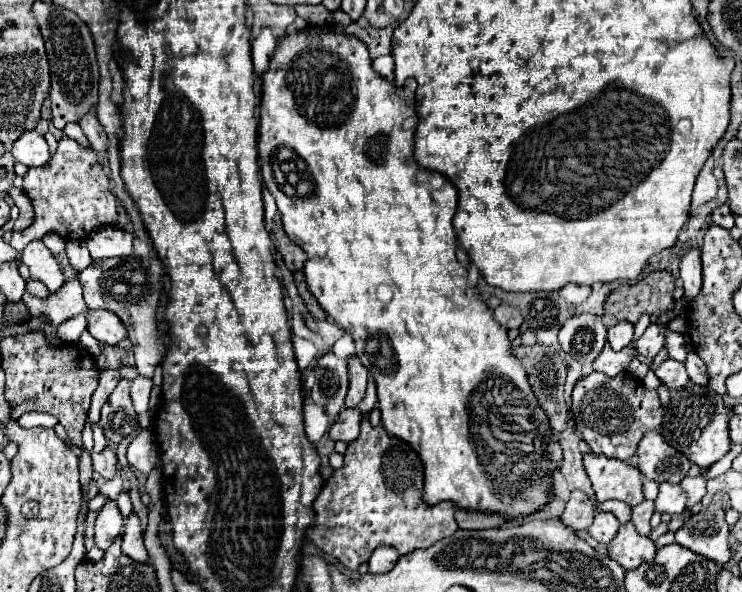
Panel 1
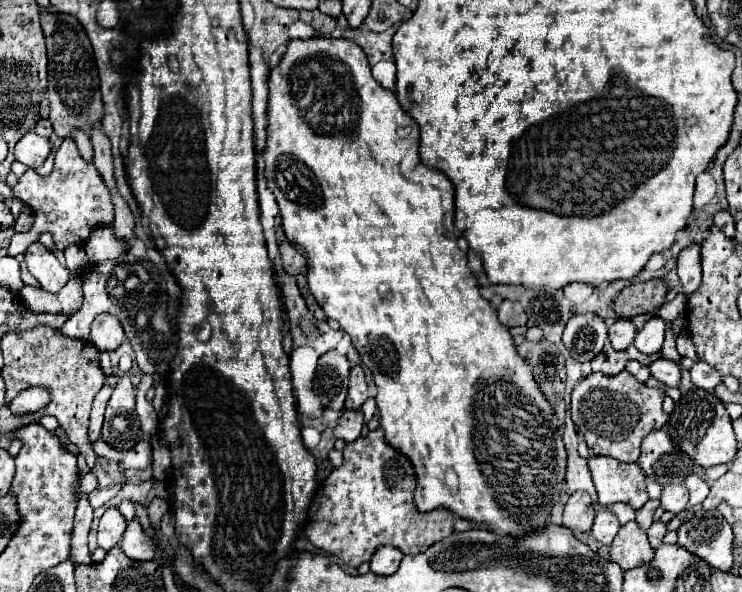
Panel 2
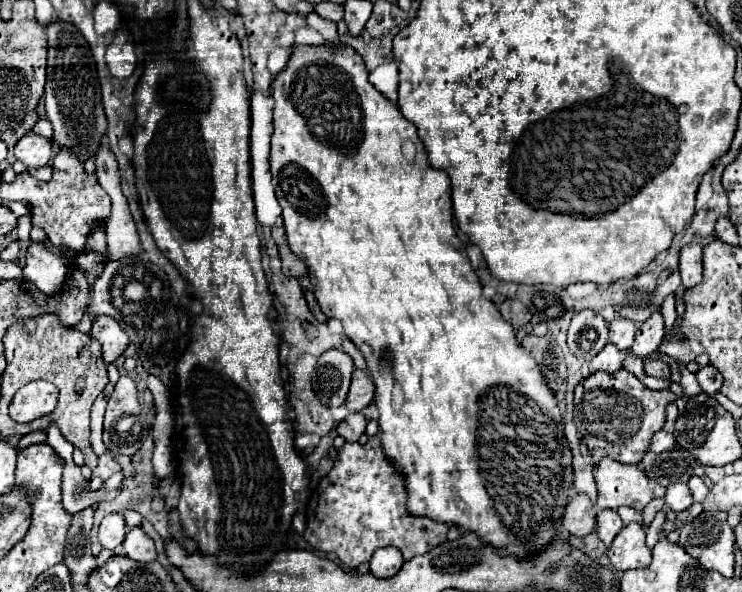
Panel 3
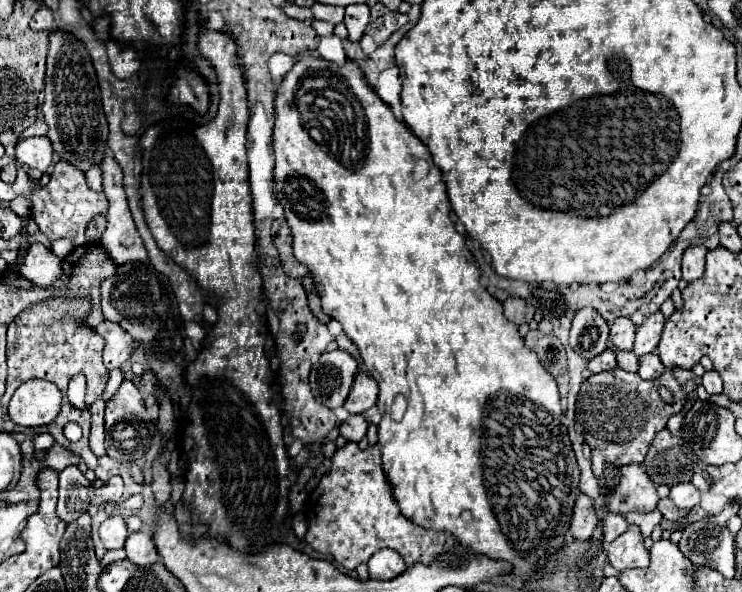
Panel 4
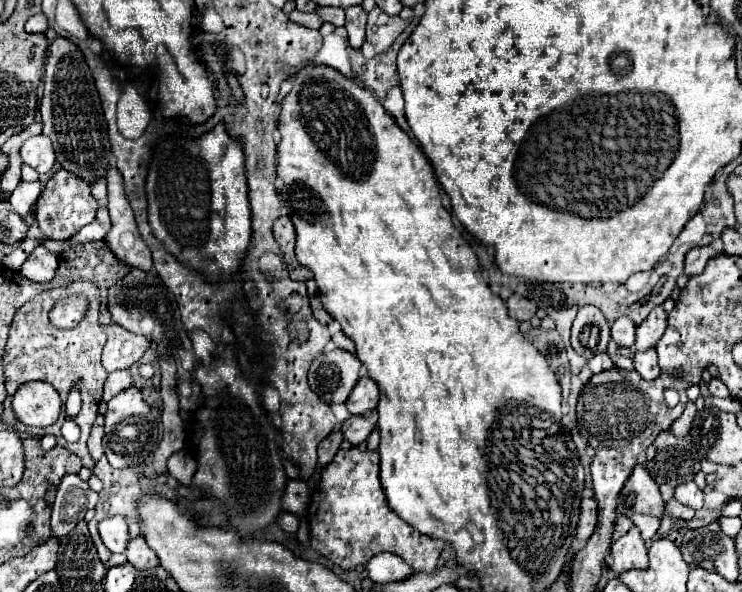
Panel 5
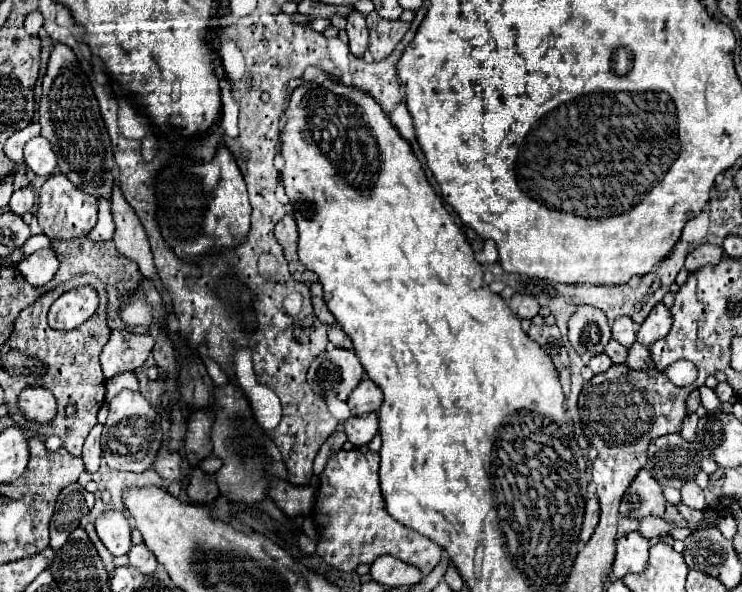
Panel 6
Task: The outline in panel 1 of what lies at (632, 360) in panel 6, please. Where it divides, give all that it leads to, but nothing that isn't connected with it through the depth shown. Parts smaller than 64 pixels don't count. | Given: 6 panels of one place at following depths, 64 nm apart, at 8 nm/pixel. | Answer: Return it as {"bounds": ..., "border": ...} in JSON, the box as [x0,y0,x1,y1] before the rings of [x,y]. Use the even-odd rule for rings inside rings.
{"bounds":[654,360,690,390],"border":[[[664,360],[664,362],[654,370],[654,374],[662,380],[662,384],[666,384],[668,388],[674,388],[674,390],[684,388],[684,386],[690,382],[684,364],[682,364],[682,362],[676,362],[676,360]]]}

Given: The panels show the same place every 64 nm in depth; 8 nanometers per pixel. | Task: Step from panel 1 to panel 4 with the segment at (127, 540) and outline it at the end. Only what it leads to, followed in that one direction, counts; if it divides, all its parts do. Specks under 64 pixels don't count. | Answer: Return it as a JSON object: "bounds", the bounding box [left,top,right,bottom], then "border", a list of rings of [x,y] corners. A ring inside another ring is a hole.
{"bounds":[124,532,158,566],"border":[[[134,532],[128,536],[126,546],[124,546],[128,560],[138,566],[150,566],[158,562],[158,552],[150,540],[150,534],[146,532]]]}

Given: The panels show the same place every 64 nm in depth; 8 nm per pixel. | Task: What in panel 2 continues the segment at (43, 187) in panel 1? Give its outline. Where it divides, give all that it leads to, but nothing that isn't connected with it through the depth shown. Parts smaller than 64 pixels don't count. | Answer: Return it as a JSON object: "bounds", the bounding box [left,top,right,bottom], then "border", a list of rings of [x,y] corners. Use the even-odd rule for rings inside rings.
{"bounds":[8,140,114,256],"border":[[[64,140],[54,156],[54,170],[50,176],[42,178],[32,168],[26,170],[18,184],[12,186],[12,196],[26,202],[32,208],[34,224],[24,234],[14,234],[8,246],[8,256],[20,256],[26,252],[26,248],[38,240],[40,234],[50,232],[56,244],[56,250],[66,250],[68,246],[84,244],[84,240],[90,236],[90,232],[98,226],[110,224],[114,218],[114,206],[112,198],[108,194],[108,188],[104,186],[98,170],[92,162],[84,162],[78,154],[78,148],[72,140]]]}

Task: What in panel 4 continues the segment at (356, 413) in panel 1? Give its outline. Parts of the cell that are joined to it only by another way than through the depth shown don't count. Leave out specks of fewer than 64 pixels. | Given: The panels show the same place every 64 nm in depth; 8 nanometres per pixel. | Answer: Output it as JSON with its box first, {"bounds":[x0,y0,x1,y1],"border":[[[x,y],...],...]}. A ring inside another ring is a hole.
{"bounds":[338,414,370,442],"border":[[[354,414],[354,416],[348,416],[348,420],[342,422],[338,430],[340,430],[340,436],[344,436],[348,442],[360,442],[366,436],[368,426],[370,424],[362,414]]]}

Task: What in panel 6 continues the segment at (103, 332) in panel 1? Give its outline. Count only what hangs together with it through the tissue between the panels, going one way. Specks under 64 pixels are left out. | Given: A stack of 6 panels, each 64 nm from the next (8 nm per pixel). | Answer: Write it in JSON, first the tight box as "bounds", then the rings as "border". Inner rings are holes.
{"bounds":[100,332,154,378],"border":[[[112,332],[108,344],[102,348],[100,362],[104,378],[116,378],[124,372],[136,372],[142,368],[152,352],[154,338],[150,334],[130,334],[130,332]]]}

